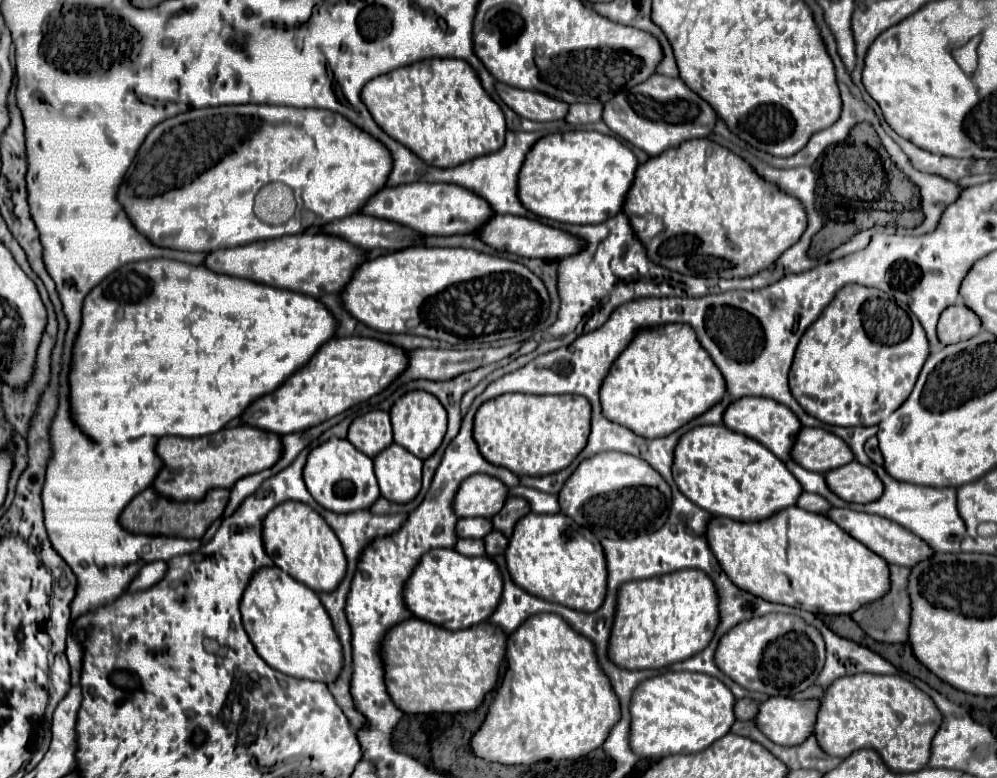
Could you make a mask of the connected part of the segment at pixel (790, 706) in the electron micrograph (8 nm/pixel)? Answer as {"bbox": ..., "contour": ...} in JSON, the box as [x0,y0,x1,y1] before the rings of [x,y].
{"bbox":[756,696,820,746],"contour":[[[774,696],[760,704],[756,726],[776,744],[800,746],[814,732],[820,700],[792,700]]]}

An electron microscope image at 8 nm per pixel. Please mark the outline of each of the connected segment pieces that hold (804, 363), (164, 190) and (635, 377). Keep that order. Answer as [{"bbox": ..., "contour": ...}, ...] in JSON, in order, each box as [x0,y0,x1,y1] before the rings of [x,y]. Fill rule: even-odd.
[{"bbox":[790,284,928,426],"contour":[[[848,284],[826,306],[816,324],[804,332],[790,370],[790,390],[810,416],[820,418],[826,424],[874,426],[900,408],[910,396],[928,354],[926,332],[908,308],[898,306],[882,290]]]},{"bbox":[118,104,390,252],"contour":[[[268,104],[216,106],[190,110],[160,122],[146,136],[134,164],[128,168],[118,200],[132,224],[156,246],[214,252],[220,248],[234,248],[232,244],[242,246],[256,240],[282,238],[312,226],[322,228],[334,220],[358,214],[370,196],[386,186],[386,176],[390,176],[390,152],[386,152],[374,136],[362,132],[362,128],[354,128],[354,124],[340,114],[318,108],[300,110],[294,106]],[[270,182],[288,184],[298,202],[294,220],[290,218],[282,226],[264,224],[254,218],[252,212],[256,192]]]},{"bbox":[600,324,726,438],"contour":[[[688,324],[640,332],[610,368],[600,400],[602,414],[644,438],[668,436],[726,396],[726,380]]]}]

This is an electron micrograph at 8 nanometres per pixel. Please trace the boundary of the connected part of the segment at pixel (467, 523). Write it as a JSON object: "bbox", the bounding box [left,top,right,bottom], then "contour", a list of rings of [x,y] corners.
{"bbox":[456,518,492,538],"contour":[[[460,518],[456,532],[460,538],[484,538],[492,530],[488,518]]]}

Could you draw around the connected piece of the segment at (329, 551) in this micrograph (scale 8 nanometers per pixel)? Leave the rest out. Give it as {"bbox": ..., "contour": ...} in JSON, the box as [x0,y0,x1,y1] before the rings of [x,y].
{"bbox":[262,502,348,594],"contour":[[[284,502],[276,506],[264,518],[262,538],[264,548],[268,556],[274,560],[274,564],[282,568],[286,574],[290,574],[294,580],[306,584],[316,594],[334,592],[346,576],[348,562],[346,554],[342,552],[342,544],[338,544],[338,538],[334,536],[332,528],[322,520],[322,516],[318,516],[306,504]]]}

